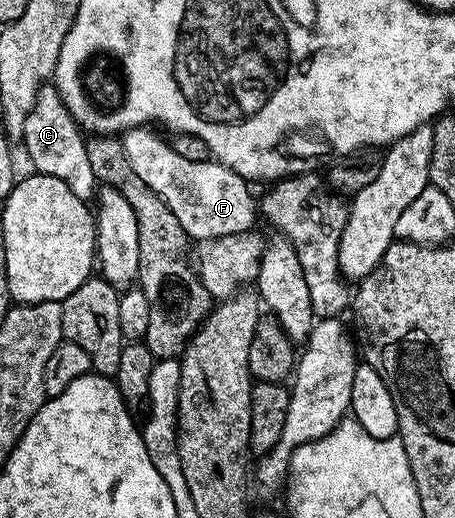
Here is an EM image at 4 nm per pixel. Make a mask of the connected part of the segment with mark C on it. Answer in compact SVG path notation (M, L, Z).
M55 84L41 85L34 107L30 115L26 115L22 148L28 152L33 165L31 168L35 172L54 175L54 179L62 179L62 183L66 183L66 187L70 187L70 191L74 191L78 199L86 202L93 200L98 182L90 167L90 159L86 156L86 137L62 103Z

